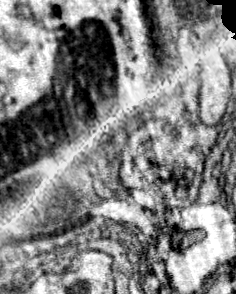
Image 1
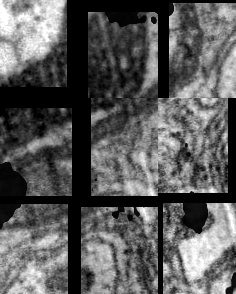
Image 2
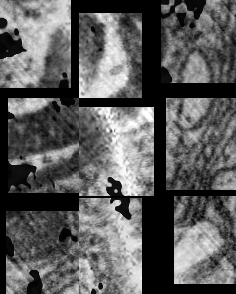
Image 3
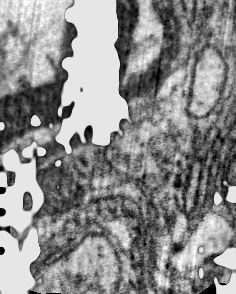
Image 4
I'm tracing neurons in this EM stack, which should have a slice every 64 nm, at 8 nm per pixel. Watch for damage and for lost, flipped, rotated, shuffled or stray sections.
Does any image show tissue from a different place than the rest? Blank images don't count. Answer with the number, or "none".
none

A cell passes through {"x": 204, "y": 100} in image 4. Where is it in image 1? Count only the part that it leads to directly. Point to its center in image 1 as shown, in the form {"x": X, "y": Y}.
{"x": 215, "y": 90}

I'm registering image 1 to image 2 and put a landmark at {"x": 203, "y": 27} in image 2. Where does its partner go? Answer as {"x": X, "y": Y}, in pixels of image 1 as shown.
{"x": 171, "y": 52}

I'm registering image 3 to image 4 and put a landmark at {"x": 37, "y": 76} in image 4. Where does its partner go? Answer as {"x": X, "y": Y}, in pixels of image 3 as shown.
{"x": 31, "y": 102}

